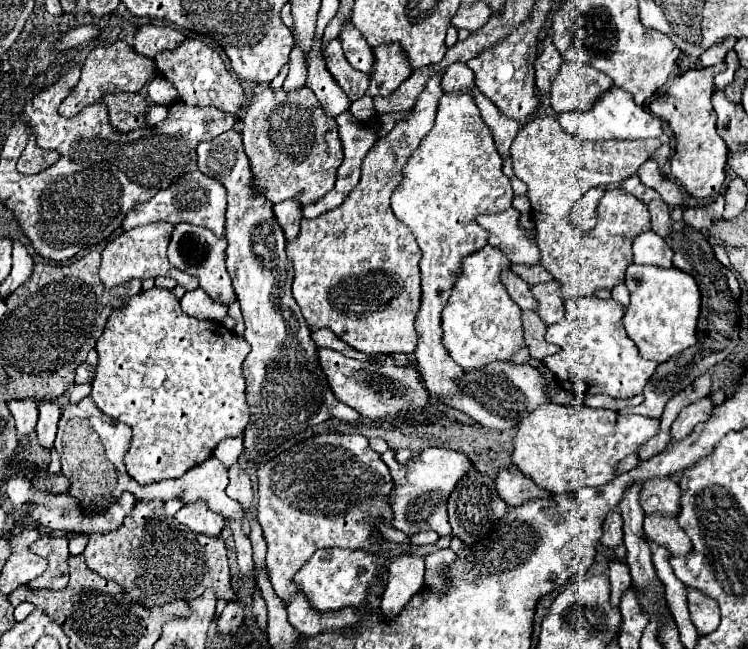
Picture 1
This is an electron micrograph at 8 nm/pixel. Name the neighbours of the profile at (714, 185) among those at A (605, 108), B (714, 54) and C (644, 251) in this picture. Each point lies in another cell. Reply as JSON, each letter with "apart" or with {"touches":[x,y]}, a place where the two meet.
{"A":{"touches":[654,114]},"B":{"touches":[712,65]},"C":"apart"}

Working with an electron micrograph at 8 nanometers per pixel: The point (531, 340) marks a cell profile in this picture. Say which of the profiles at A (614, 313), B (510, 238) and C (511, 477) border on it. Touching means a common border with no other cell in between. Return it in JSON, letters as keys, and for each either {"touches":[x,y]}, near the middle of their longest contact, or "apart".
{"A":{"touches":[550,343]},"B":"apart","C":"apart"}

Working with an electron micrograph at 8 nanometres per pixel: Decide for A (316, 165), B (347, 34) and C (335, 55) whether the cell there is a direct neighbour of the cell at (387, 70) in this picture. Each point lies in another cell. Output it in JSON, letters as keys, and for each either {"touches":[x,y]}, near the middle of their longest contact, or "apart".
{"A":"apart","B":{"touches":[373,60]},"C":{"touches":[368,84]}}

